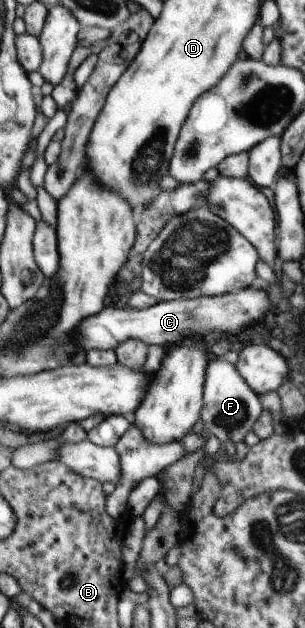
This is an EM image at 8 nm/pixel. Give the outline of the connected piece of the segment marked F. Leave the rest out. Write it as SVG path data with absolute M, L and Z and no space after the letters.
M224 357L208 361L206 383L204 384L204 409L203 416L206 433L218 437L224 445L235 446L243 441L259 417L264 413L262 402L255 391L248 385L246 379L236 366Z

